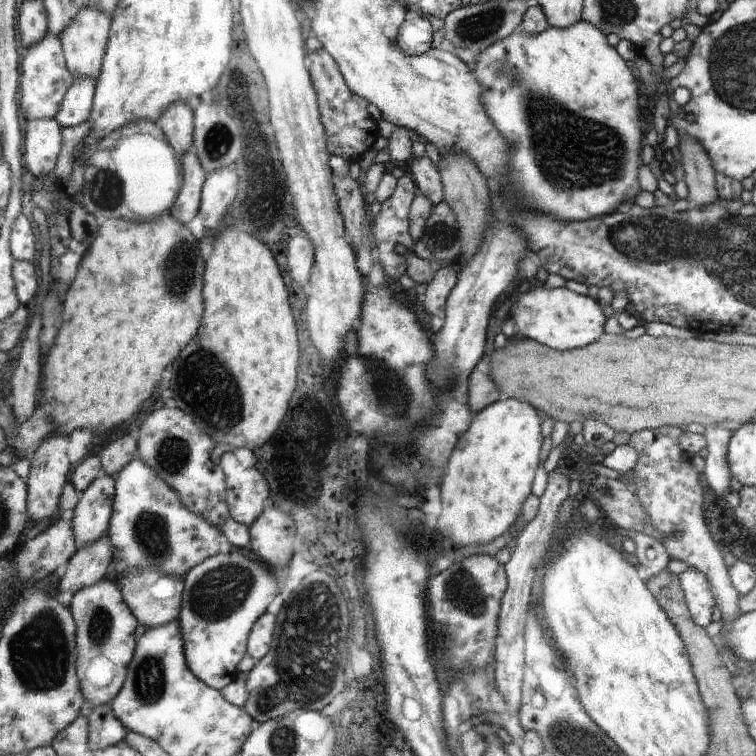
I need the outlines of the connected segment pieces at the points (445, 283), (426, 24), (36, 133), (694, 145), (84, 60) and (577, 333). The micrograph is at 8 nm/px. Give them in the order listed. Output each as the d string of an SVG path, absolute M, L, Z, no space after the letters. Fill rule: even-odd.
M437 266L435 276L433 280L428 284L428 289L424 292L422 296L422 302L426 308L422 310L428 310L432 316L438 316L440 319L445 318L445 305L450 295L450 292L454 289L457 282L457 275L450 268L443 268L442 266Z
M408 12L406 18L399 30L399 47L404 54L420 56L432 46L434 28L427 18L416 12Z
M56 119L27 120L25 162L35 177L52 172L62 148L61 126Z
M688 134L678 135L683 163L675 172L684 176L691 206L708 206L719 198L713 162L700 142L692 140Z
M86 4L75 21L67 27L66 32L59 36L64 59L74 80L78 78L98 80L100 73L103 72L103 59L106 57L108 42L110 42L110 31L111 16Z
M537 283L534 288L514 298L510 311L518 336L533 339L539 344L558 351L581 348L591 345L604 332L606 316L602 308L591 297L570 292L566 287L545 288Z

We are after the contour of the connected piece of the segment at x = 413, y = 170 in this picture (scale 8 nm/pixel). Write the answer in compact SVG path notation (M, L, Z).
M413 154L405 168L418 187L418 192L426 196L434 205L444 201L439 171L427 155L424 158L416 158Z

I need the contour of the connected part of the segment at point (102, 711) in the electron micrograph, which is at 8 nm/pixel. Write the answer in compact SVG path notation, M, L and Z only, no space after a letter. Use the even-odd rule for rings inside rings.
M90 705L92 705L92 710L90 710L87 719L90 723L90 743L92 750L102 750L103 748L108 748L108 746L114 746L115 744L120 744L120 742L124 741L127 734L126 727L114 716L111 705Z

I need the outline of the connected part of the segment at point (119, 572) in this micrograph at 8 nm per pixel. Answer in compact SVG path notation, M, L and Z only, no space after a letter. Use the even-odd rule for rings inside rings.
M137 454L115 481L114 512L110 528L107 530L113 554L110 577L124 578L124 574L132 574L132 570L142 569L160 570L165 575L176 575L184 579L200 562L218 554L221 530L204 520L200 514L188 510L175 489L169 483L164 482L164 479L160 478L160 475L156 474L156 471L152 470L152 467L148 466L148 463Z

